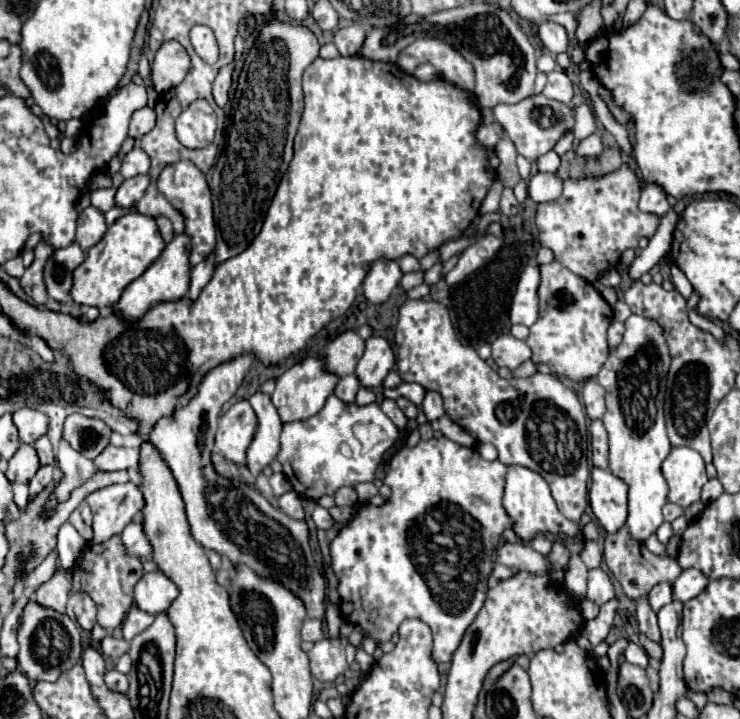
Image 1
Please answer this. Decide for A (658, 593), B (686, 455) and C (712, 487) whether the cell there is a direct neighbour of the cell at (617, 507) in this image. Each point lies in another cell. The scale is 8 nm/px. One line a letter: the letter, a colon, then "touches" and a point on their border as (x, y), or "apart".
A: apart
B: apart
C: apart

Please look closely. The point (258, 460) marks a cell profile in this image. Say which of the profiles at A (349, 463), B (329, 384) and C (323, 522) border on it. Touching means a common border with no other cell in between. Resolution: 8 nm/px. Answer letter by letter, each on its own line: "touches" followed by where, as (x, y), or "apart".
A: touches (279, 440)
B: touches (276, 409)
C: apart

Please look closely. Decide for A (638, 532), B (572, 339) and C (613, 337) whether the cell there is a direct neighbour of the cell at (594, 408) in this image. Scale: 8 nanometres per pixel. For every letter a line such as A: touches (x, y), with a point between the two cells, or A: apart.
A: touches (605, 395)
B: touches (587, 379)
C: apart

